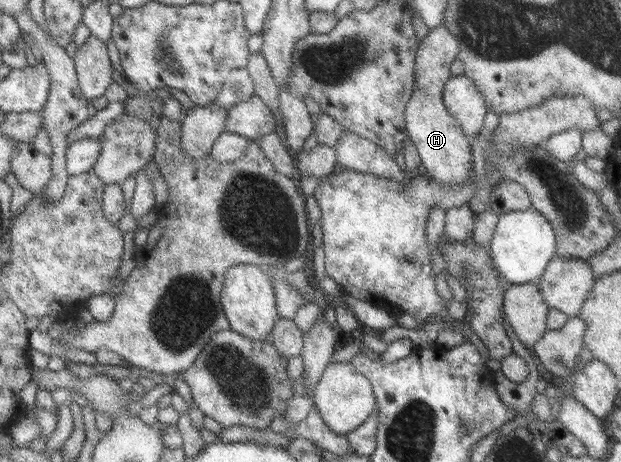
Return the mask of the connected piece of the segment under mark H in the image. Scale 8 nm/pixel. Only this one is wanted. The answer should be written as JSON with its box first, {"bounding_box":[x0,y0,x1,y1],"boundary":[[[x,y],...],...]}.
{"bounding_box":[403,24,472,186],"boundary":[[[444,24],[428,30],[417,42],[412,79],[412,92],[403,112],[405,134],[415,146],[424,172],[442,186],[458,186],[472,178],[472,157],[470,137],[462,133],[452,114],[444,108],[442,85],[450,78],[449,66],[458,52],[458,39],[444,27]]]}

